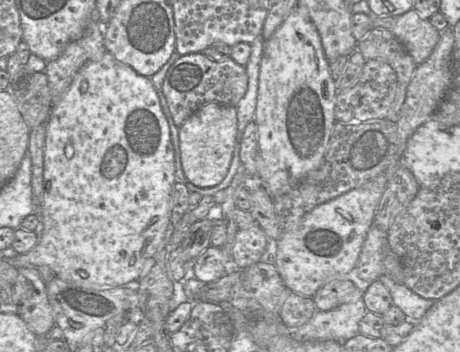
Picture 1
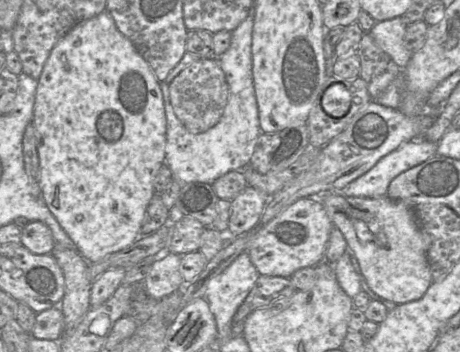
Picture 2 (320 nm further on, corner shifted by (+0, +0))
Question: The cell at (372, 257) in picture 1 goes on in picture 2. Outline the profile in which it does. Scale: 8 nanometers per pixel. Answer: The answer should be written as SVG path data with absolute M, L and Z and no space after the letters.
M413 139L382 157L370 170L340 190L326 191L348 197L377 198L387 195L390 182L402 172L437 154L437 144Z

